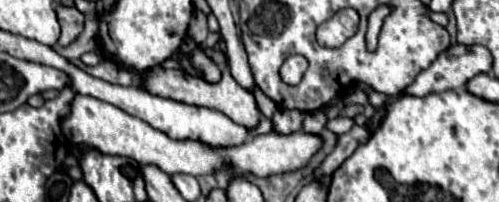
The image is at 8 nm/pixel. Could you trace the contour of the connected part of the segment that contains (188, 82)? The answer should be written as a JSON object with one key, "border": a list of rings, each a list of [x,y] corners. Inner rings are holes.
{"border":[[[155,66],[155,68],[139,72],[139,74],[141,74],[141,88],[147,90],[149,94],[153,94],[153,96],[161,96],[161,98],[169,98],[169,100],[175,100],[175,102],[183,102],[183,104],[193,104],[193,106],[205,106],[205,108],[219,110],[225,116],[229,116],[233,122],[237,122],[237,124],[241,124],[245,128],[255,126],[259,122],[259,118],[261,118],[261,112],[257,108],[255,96],[251,92],[243,90],[231,78],[227,68],[223,70],[221,82],[217,82],[215,86],[211,86],[209,82],[205,82],[199,76],[189,76],[189,74],[185,74],[183,70],[177,70],[177,68],[165,70],[163,66]]]}

